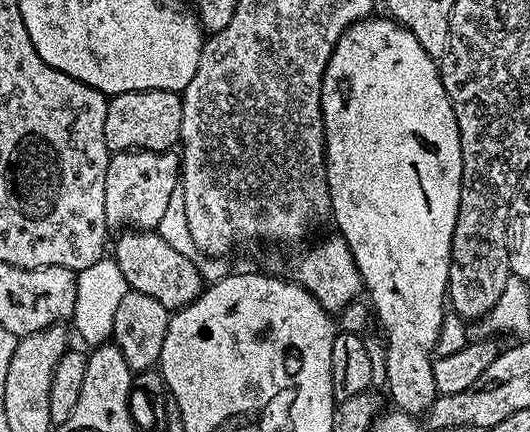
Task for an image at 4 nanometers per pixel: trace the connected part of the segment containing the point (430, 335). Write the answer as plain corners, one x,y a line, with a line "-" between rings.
369,16
363,18
360,22
355,22
354,25
348,27
347,30
341,34
338,44
332,49
330,60
324,69
322,76
322,86
320,88
320,111
322,112
322,120
324,121
324,163
326,164
326,172
328,173
328,194
332,198
332,205
330,207
331,217
336,217
335,228
339,236
344,238
346,244
349,246
350,252
353,254
353,260
360,270
361,280
363,282
363,289
366,291
367,301
370,303
371,309
374,311
375,321
384,329
384,342
388,347
384,350
384,378
388,381
388,394
392,397
391,405
397,410
405,410
407,414
415,414
417,416
423,415
428,407
432,405
433,400
438,396
438,389
436,390
436,374
432,371
432,362
428,359
428,353
432,350
432,345
440,338
440,329
444,326
444,298
448,294
448,269
452,263
452,237
454,236
454,228
456,227
456,217
458,216
458,208
460,207
460,181
462,180
462,148
460,147
460,133
458,132
458,124
456,117
452,111
452,105
448,99
446,88
440,79
440,71
437,63
432,57
424,51
418,44
418,40
414,40
414,36
405,26
401,26
399,22
393,22
387,16

